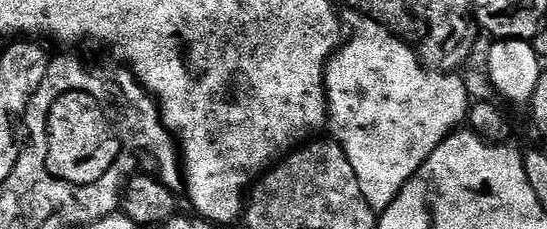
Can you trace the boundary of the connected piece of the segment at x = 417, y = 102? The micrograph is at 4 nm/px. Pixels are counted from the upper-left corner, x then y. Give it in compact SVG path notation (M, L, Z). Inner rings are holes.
M368 17L358 21L362 22L355 24L354 35L343 41L326 67L328 130L334 133L331 134L333 141L344 148L368 204L375 212L381 212L414 179L414 174L426 163L428 156L436 152L438 145L467 121L472 97L466 91L465 80L457 78L457 73L437 74L440 72L424 64L423 59L415 51L414 55L393 30L387 30Z

